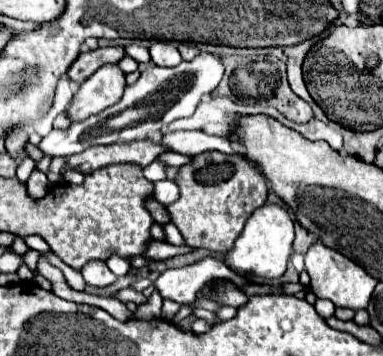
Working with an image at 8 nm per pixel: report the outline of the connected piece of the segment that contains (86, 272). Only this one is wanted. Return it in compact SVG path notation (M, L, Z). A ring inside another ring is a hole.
M88 262L84 268L82 268L82 276L86 280L86 284L92 284L92 286L108 286L116 280L116 276L110 272L110 268L106 266L106 262Z

